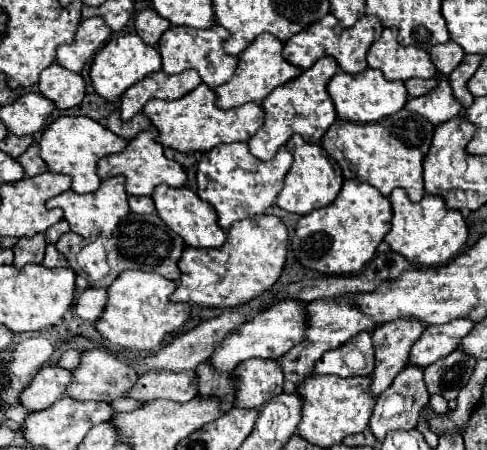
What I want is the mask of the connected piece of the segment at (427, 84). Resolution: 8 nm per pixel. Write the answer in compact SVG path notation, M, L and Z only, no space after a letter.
M411 78L405 82L405 88L407 88L407 94L411 98L417 98L417 96L423 96L425 92L429 92L431 88L435 88L437 80L435 78L429 78L429 80L421 80L421 78Z

